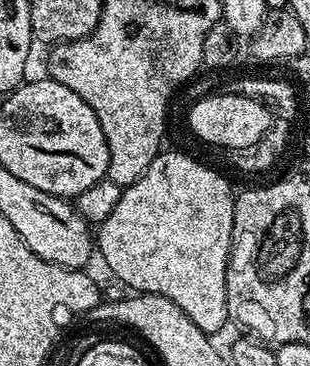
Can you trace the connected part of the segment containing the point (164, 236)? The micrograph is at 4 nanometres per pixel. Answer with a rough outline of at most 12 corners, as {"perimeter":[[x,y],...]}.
{"perimeter":[[160,150],[97,227],[132,292],[229,323],[235,195]]}

